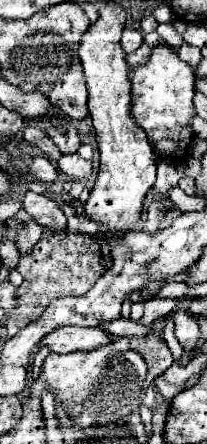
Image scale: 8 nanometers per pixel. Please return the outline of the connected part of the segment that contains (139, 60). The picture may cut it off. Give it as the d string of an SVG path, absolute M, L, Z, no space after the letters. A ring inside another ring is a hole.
M143 44L137 52L132 52L126 56L126 60L131 68L135 68L135 66L143 66L147 60L149 60L149 54L151 52L151 48L147 46L147 44Z

